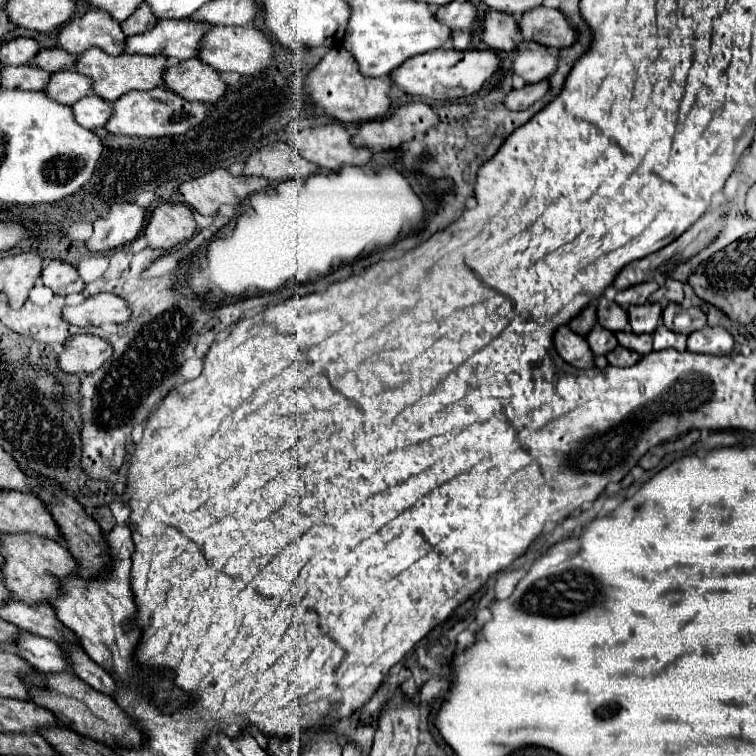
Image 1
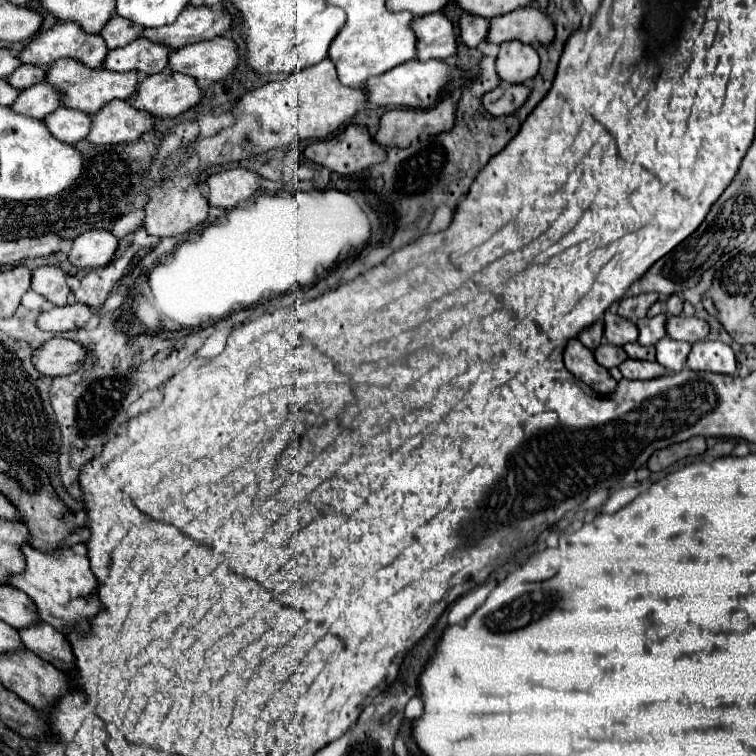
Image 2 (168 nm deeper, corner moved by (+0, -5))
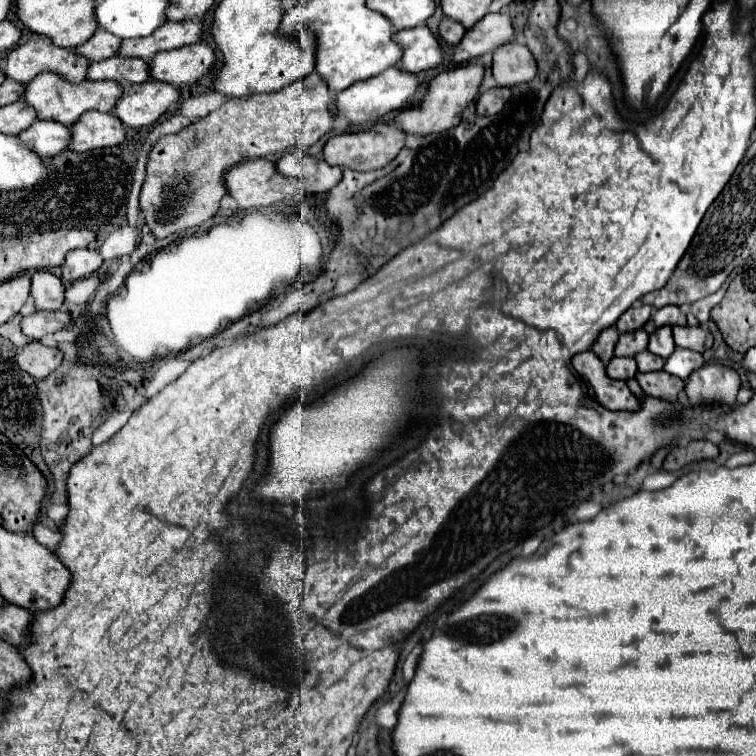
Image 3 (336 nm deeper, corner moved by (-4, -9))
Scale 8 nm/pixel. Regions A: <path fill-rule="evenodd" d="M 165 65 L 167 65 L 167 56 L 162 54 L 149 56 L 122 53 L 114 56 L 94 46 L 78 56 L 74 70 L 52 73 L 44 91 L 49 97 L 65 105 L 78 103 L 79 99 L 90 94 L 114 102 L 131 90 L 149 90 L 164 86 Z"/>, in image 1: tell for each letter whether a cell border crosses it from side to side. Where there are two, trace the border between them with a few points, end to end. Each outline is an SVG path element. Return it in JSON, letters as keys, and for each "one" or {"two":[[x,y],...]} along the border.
{"A":{"two":[[74,70],[87,75],[91,79],[94,93]]}}

